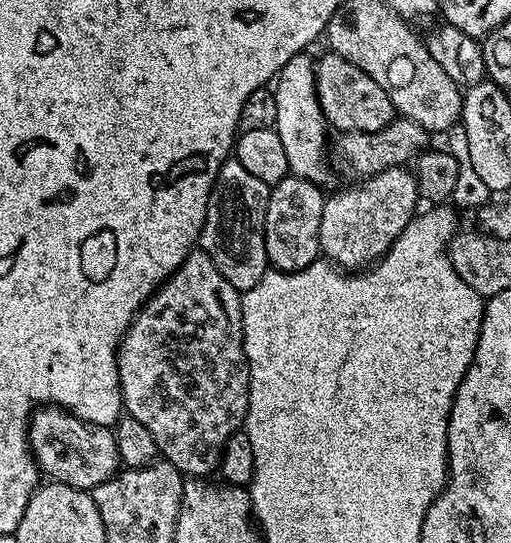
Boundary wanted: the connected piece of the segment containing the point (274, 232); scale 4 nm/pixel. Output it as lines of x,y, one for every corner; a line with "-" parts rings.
289,175
281,183
270,186
265,213
265,251
276,270
293,273
320,260
319,232
325,193
316,182
306,177

